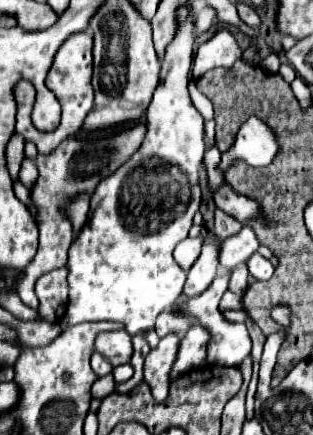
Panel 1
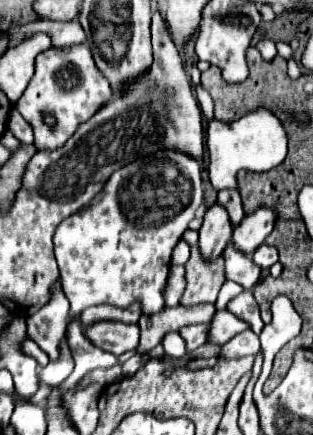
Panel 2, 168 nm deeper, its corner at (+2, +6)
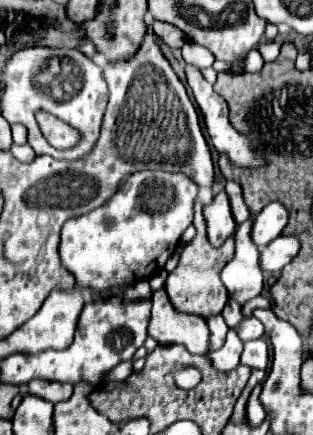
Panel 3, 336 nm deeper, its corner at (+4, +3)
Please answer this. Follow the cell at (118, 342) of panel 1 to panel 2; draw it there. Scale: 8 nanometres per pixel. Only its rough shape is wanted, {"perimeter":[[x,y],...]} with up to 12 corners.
{"perimeter":[[98,321],[84,329],[96,347],[122,355],[138,347],[134,323]]}

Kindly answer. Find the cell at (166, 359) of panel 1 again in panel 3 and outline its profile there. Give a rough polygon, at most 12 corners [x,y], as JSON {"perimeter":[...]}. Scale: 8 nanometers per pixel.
{"perimeter":[[222,314],[208,318],[210,348],[224,344],[228,332]]}

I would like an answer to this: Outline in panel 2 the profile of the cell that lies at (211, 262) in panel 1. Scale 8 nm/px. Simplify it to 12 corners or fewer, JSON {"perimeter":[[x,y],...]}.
{"perimeter":[[214,203],[204,215],[198,241],[206,261],[222,255],[234,227]]}

